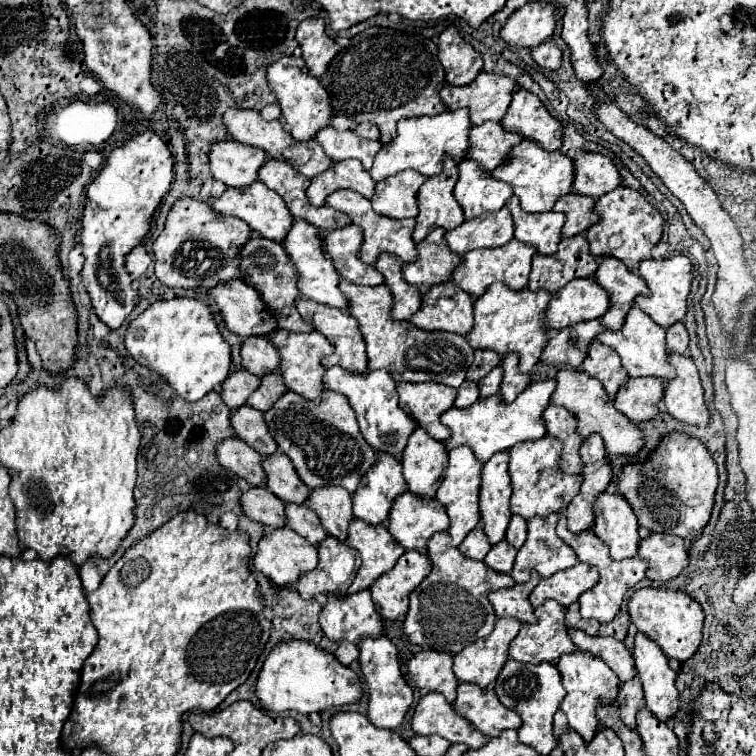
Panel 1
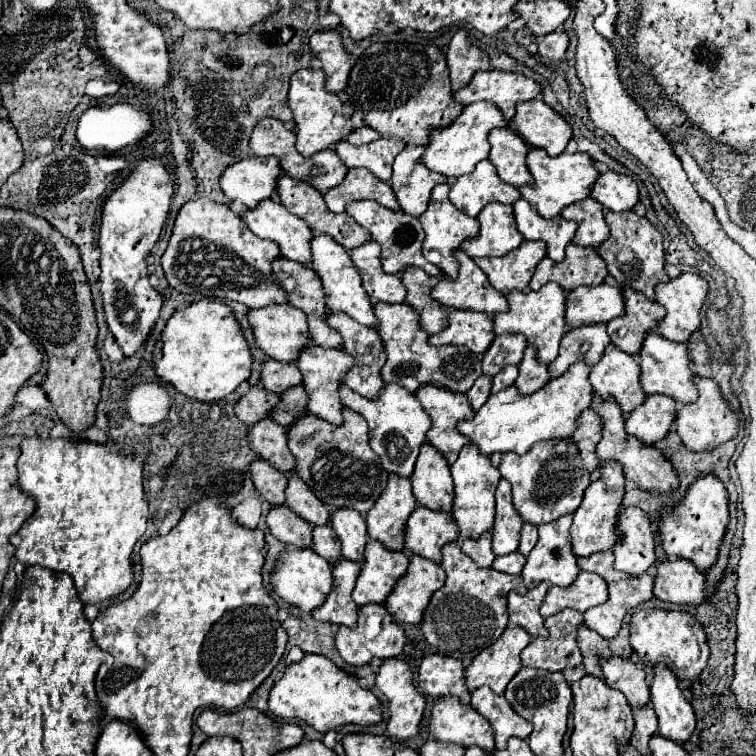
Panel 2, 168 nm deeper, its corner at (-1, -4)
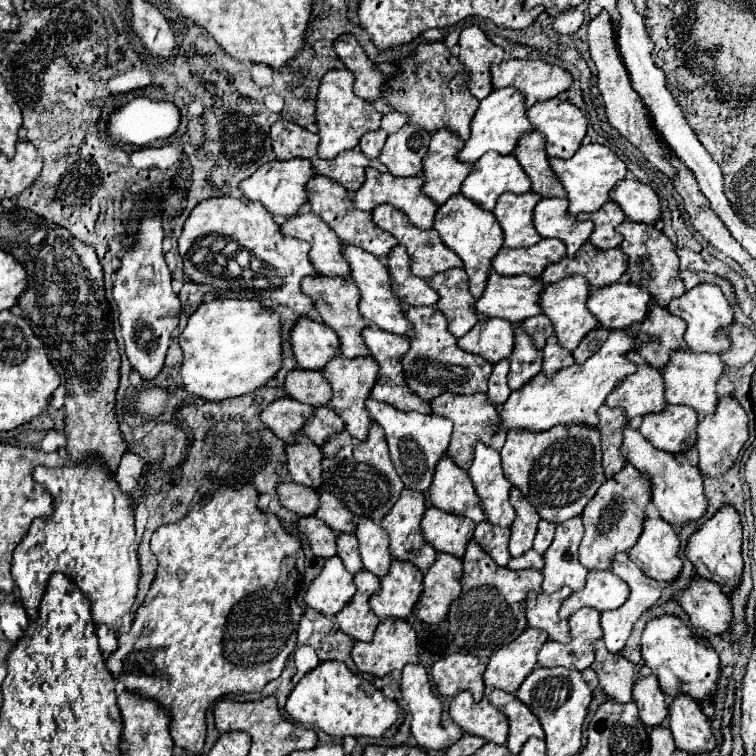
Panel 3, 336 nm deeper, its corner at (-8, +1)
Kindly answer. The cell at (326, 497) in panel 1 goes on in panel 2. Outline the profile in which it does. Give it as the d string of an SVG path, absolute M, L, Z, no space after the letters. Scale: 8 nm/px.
M336 509L330 513L328 523L334 527L342 543L342 557L360 563L364 559L364 547L368 539L364 517L354 509Z

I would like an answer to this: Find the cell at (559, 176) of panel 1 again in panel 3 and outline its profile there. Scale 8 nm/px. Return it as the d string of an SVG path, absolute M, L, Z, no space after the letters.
M583 144L577 154L569 160L561 158L549 158L553 172L559 176L561 184L565 186L569 194L569 212L577 216L579 212L595 212L603 204L609 202L609 192L613 186L617 186L619 180L625 178L627 166L623 160L619 160L607 146L603 144Z

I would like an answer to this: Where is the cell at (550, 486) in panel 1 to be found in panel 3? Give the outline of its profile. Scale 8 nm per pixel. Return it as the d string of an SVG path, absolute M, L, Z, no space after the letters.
M573 424L573 428L549 428L549 432L507 432L501 450L507 480L525 494L541 518L555 524L581 516L585 504L607 480L601 456L601 432L585 424Z

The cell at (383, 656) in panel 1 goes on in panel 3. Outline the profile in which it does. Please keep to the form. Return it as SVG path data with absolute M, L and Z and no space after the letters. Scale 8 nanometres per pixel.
M407 664L407 666L403 668L401 694L403 694L403 700L405 700L407 706L409 706L409 712L413 714L411 734L413 734L415 742L417 742L421 748L445 750L445 748L453 746L453 744L463 736L463 730L452 721L447 712L443 712L441 700L431 692L431 684L429 684L427 670L425 670L421 664Z

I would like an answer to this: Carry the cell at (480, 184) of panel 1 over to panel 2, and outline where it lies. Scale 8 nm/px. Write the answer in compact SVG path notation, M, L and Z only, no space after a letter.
M484 159L480 165L476 165L474 173L464 175L464 177L458 177L456 183L454 183L452 189L450 189L450 201L452 201L458 209L462 209L466 215L470 215L470 217L476 217L488 203L498 201L498 203L504 203L504 205L512 205L516 199L520 199L518 189L512 187L512 185L508 185L508 183L504 183L504 181L498 177L496 167L494 167L488 159Z

